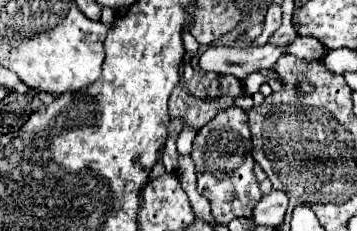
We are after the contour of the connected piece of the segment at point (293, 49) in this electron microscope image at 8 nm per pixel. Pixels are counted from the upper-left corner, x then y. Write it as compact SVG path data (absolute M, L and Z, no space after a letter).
M298 36L294 42L288 44L286 54L292 54L296 58L304 58L304 60L322 60L326 56L326 48L324 44L320 44L320 40L312 38L312 36Z

